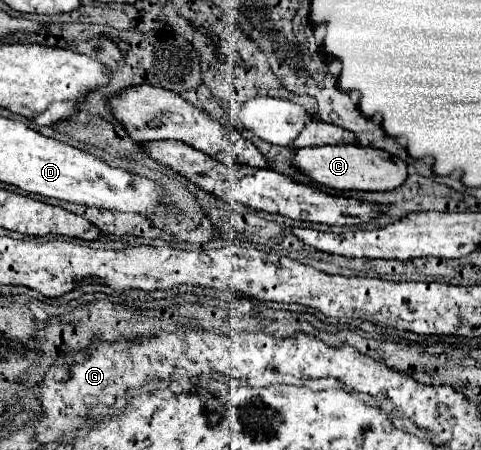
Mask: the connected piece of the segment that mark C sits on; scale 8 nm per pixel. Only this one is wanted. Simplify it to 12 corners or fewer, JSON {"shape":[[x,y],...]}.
{"shape":[[356,144],[294,150],[334,190],[394,190],[404,160]]}

